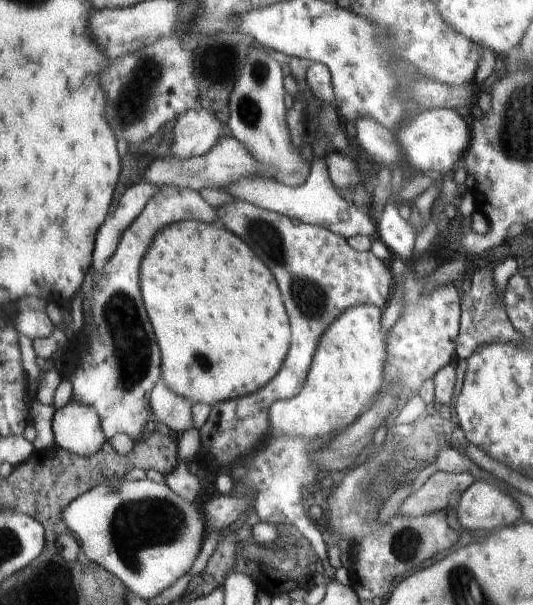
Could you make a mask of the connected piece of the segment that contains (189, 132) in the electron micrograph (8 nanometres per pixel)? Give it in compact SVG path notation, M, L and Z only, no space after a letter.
M202 107L198 111L187 111L172 125L171 155L181 160L204 155L224 134L229 133L226 123L224 125L212 111Z

